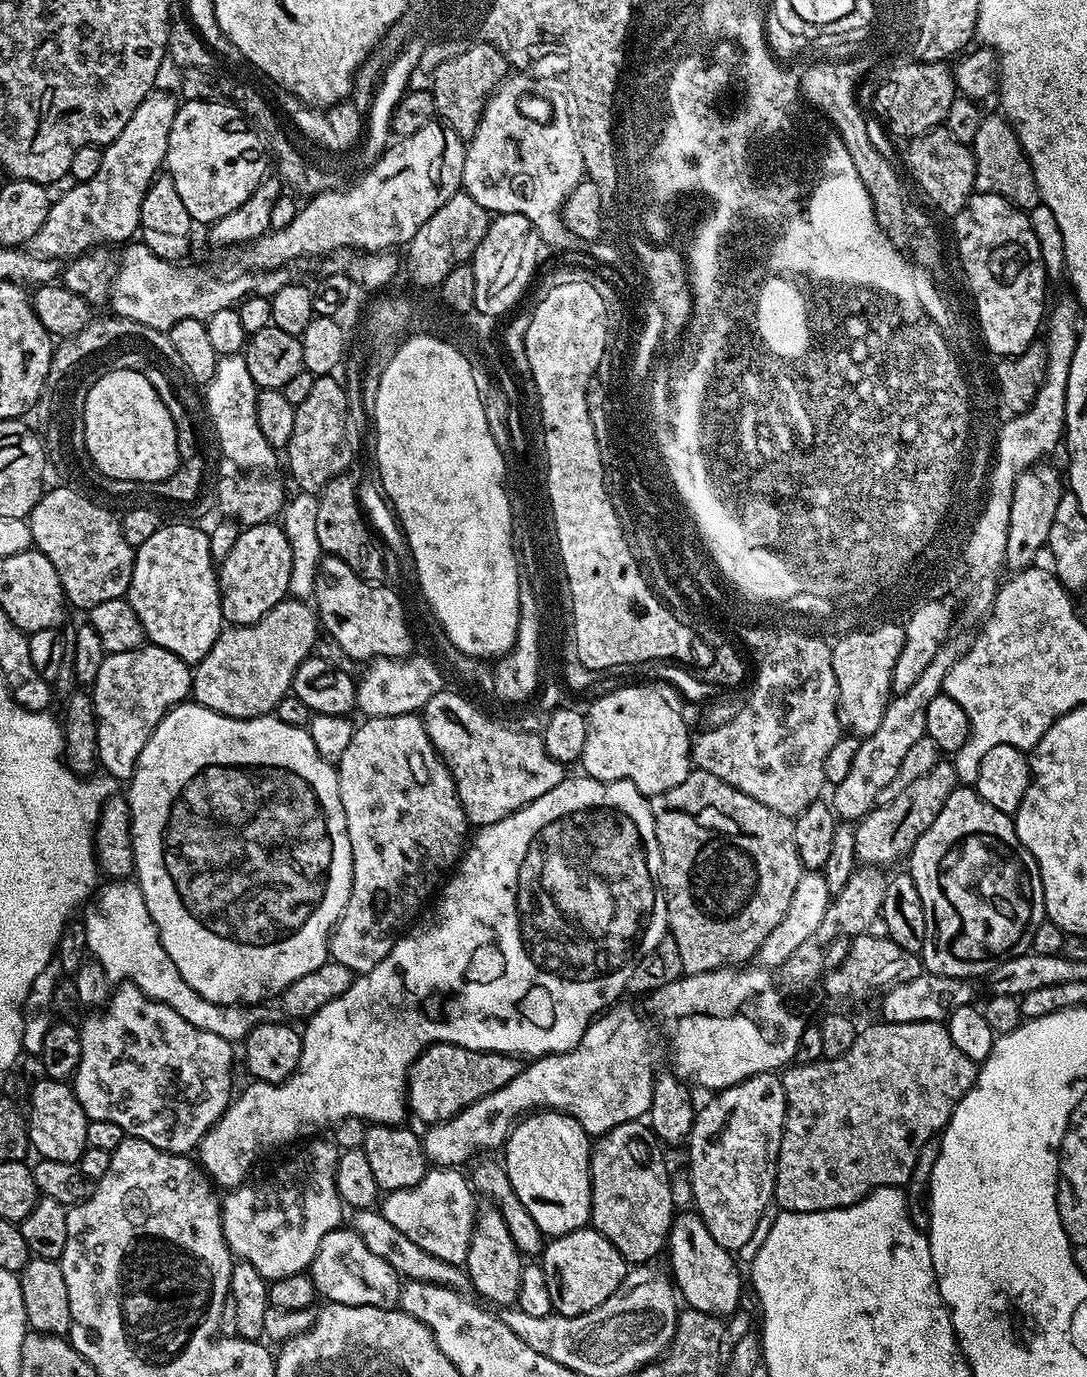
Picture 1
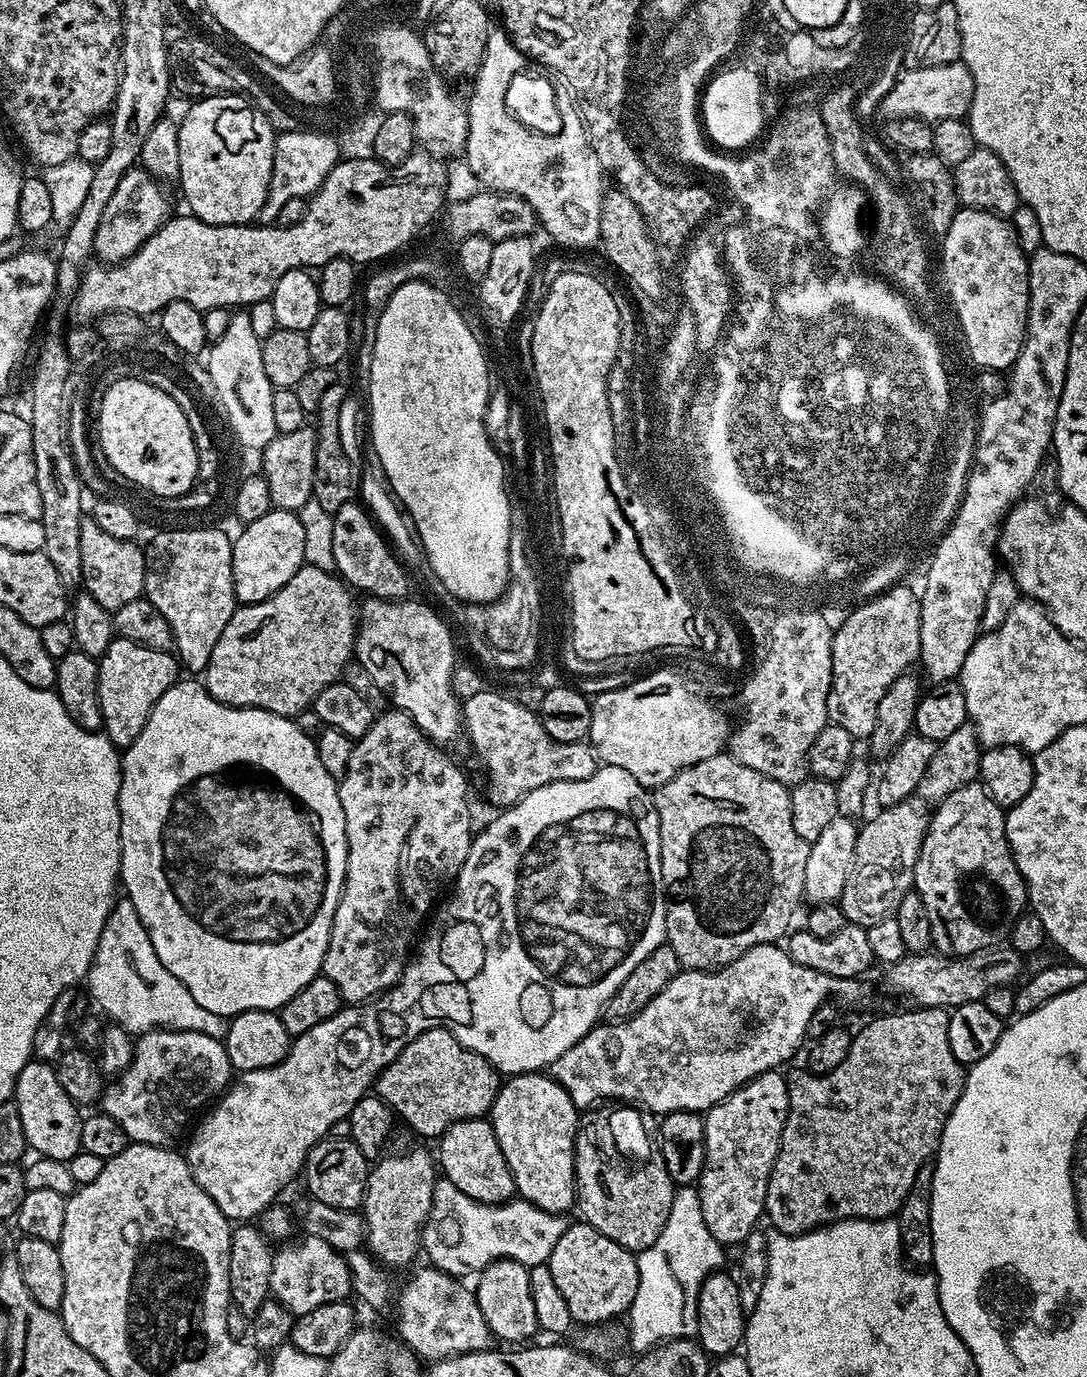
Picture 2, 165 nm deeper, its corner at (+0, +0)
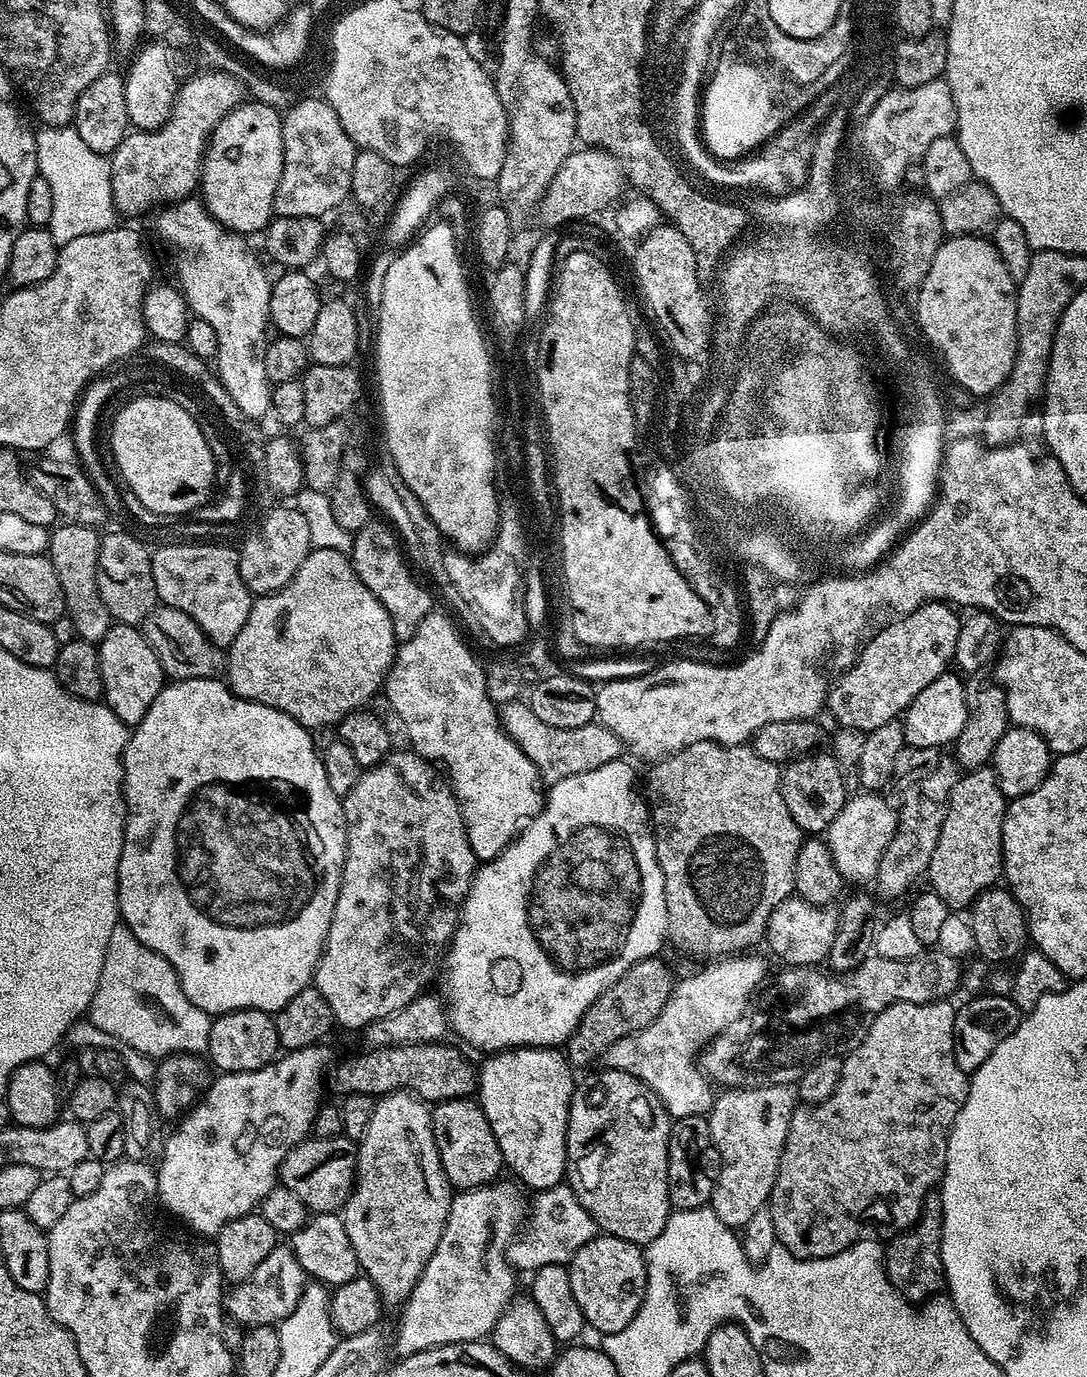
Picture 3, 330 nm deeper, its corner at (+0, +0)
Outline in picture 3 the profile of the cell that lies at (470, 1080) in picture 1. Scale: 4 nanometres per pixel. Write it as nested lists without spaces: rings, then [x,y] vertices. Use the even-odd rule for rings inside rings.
[[[448,1042],[438,1044],[398,1044],[391,1048],[364,1050],[361,1056],[352,1056],[337,1063],[326,1076],[327,1091],[353,1096],[362,1094],[379,1098],[389,1092],[407,1090],[425,1102],[463,1100],[471,1097],[478,1088],[478,1068],[471,1064]]]

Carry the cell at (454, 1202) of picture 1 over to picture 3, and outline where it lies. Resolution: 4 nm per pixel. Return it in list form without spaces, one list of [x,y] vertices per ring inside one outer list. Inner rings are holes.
[[[561,1182],[552,1188],[537,1191],[531,1197],[526,1227],[508,1246],[508,1263],[525,1274],[551,1264],[567,1265],[577,1250],[586,1246],[586,1242],[590,1242],[597,1234],[594,1218],[578,1202],[571,1184]]]

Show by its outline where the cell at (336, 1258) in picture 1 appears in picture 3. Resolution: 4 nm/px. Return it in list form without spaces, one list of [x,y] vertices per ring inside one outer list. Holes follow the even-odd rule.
[[[278,1244],[250,1278],[235,1285],[227,1293],[227,1315],[248,1328],[254,1325],[279,1325],[294,1312],[307,1284],[308,1276],[301,1268],[292,1248],[286,1244]]]

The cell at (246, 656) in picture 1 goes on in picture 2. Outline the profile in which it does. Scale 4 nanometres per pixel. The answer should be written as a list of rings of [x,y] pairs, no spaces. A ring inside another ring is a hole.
[[[305,563],[303,568],[270,598],[257,604],[240,604],[236,613],[226,622],[214,654],[202,673],[202,683],[218,702],[231,708],[261,708],[279,716],[295,718],[326,690],[337,683],[348,663],[353,663],[356,651],[358,604],[352,601],[349,585],[326,569]]]

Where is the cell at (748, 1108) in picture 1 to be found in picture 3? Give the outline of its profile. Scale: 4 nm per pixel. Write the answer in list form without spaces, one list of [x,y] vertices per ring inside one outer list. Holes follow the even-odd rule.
[[[782,1084],[728,1088],[721,1092],[724,1093],[713,1099],[712,1110],[707,1113],[712,1140],[720,1151],[720,1176],[712,1191],[710,1206],[726,1227],[742,1230],[772,1196],[782,1150],[786,1146],[786,1134],[790,1130],[794,1092]]]

